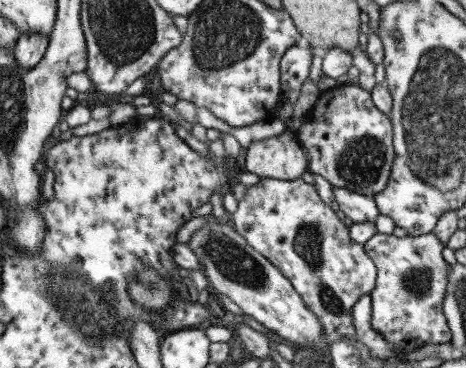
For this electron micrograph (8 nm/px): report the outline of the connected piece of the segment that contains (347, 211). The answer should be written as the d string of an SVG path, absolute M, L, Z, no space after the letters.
M333 187L335 208L343 217L349 217L355 223L372 221L375 223L379 209L373 197L355 193L353 190Z

